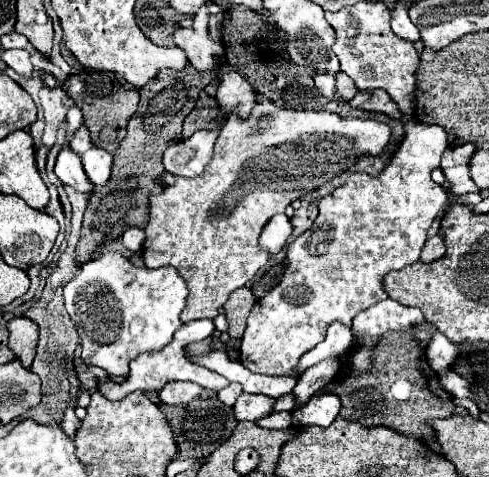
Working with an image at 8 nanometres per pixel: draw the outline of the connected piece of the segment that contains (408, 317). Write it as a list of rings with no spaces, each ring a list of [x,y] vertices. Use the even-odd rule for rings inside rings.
[[[387,298],[387,300],[383,300],[383,302],[379,302],[379,304],[375,304],[375,306],[371,306],[371,308],[367,308],[365,312],[361,312],[361,314],[357,314],[355,316],[355,320],[353,320],[353,326],[351,326],[351,330],[353,330],[353,336],[355,336],[355,350],[353,350],[353,356],[351,356],[351,362],[353,362],[353,368],[355,370],[367,370],[369,366],[371,366],[371,350],[373,350],[373,346],[375,346],[375,342],[379,340],[379,336],[383,334],[383,332],[387,332],[387,330],[407,330],[407,328],[419,328],[417,330],[417,342],[423,342],[425,346],[431,342],[431,324],[423,318],[423,312],[419,310],[419,308],[411,308],[411,306],[403,306],[403,304],[399,304],[399,302],[395,302],[395,300],[391,300],[391,298]]]

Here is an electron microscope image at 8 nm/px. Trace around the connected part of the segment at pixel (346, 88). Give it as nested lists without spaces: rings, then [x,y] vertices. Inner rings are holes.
[[[337,72],[337,94],[339,94],[343,100],[351,100],[351,98],[357,94],[357,88],[355,88],[353,80],[347,78],[345,72]]]

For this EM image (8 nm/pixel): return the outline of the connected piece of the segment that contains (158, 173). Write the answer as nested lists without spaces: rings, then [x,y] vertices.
[[[187,64],[187,68],[183,70],[163,70],[159,72],[159,76],[155,76],[155,80],[149,80],[139,92],[141,92],[141,100],[139,100],[139,108],[137,112],[131,116],[131,120],[127,122],[127,134],[121,140],[119,148],[113,154],[113,170],[111,170],[111,180],[99,188],[95,186],[89,198],[89,206],[85,210],[83,216],[83,228],[81,228],[81,238],[77,244],[77,262],[83,264],[87,260],[93,258],[93,252],[105,244],[115,240],[117,236],[121,236],[127,228],[137,226],[137,228],[145,228],[147,220],[149,220],[149,196],[163,192],[163,176],[165,176],[165,168],[161,164],[161,156],[165,152],[167,146],[175,144],[181,140],[181,124],[187,118],[187,114],[195,108],[195,102],[199,98],[199,92],[215,78],[215,72],[199,72],[195,68],[191,68],[191,64]]]

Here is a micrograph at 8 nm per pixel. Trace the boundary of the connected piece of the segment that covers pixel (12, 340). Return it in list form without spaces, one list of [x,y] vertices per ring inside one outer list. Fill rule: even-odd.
[[[13,318],[11,324],[7,324],[9,330],[9,348],[17,356],[17,360],[29,368],[35,356],[35,346],[37,346],[37,326],[35,322],[27,318]]]

